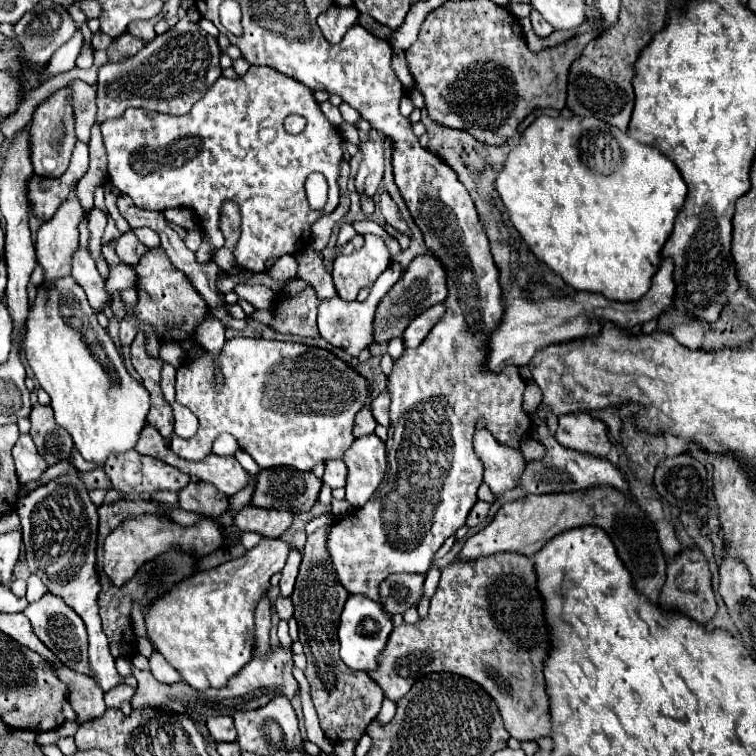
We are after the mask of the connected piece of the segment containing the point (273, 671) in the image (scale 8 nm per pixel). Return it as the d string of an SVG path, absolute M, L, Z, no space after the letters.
M270 649L268 659L258 659L254 657L248 665L244 665L242 671L238 671L234 677L230 677L230 683L224 685L222 689L206 689L206 691L196 691L188 683L178 681L174 685L162 685L160 681L154 679L150 671L138 671L134 669L134 677L138 681L136 693L132 697L132 709L144 709L150 705L152 709L166 709L170 713L180 713L190 717L194 723L208 721L210 717L216 715L234 715L236 711L248 711L248 709L258 709L274 699L278 693L292 697L298 691L298 683L292 675L292 651L288 649Z

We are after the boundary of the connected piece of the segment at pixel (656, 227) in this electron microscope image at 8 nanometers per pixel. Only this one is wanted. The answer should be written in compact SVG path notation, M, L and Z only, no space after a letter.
M546 115L538 117L522 133L520 143L510 151L510 155L504 163L504 169L496 177L496 189L498 189L506 209L510 213L510 219L512 219L514 227L520 231L524 243L530 247L530 251L540 261L544 261L554 273L558 273L564 279L564 283L568 283L576 291L600 293L600 295L606 295L606 299L610 299L610 301L622 301L622 303L638 301L650 289L652 277L660 267L662 247L664 247L666 239L670 237L674 217L676 217L676 213L680 211L680 207L684 205L684 199L686 199L686 183L682 181L676 165L670 159L666 159L658 149L648 147L644 143L638 143L628 133L622 133L620 129L616 129L616 127L604 123L604 121L598 121L596 117L578 117L578 115L574 115L570 119L564 119L564 117L552 119L552 117L546 117Z

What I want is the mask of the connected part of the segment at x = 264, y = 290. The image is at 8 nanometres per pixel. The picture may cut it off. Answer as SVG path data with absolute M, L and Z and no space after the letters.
M244 283L244 285L236 287L236 293L238 293L238 297L246 299L248 303L254 303L254 307L268 307L270 309L274 303L274 291L264 285Z

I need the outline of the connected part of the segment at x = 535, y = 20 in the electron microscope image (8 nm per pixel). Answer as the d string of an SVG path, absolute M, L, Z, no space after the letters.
M532 9L532 13L530 13L530 21L532 21L532 31L534 31L538 37L548 37L548 35L554 31L554 27L552 27L550 23L546 23L546 19L544 19L538 11L534 11L534 9Z

